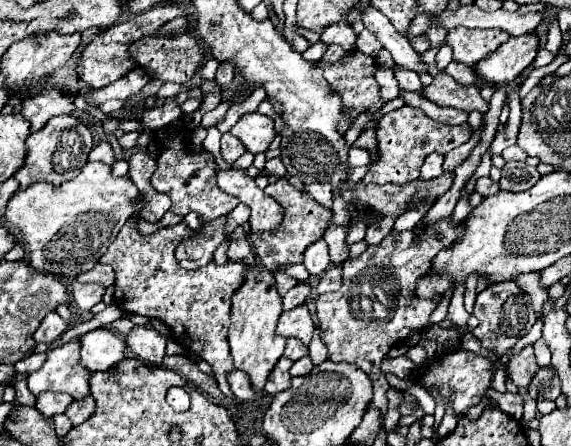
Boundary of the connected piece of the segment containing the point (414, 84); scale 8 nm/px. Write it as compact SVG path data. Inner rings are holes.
M399 69L399 71L395 71L395 77L399 81L401 91L415 91L415 93L421 93L423 91L423 85L421 85L417 73L407 71L407 69Z

